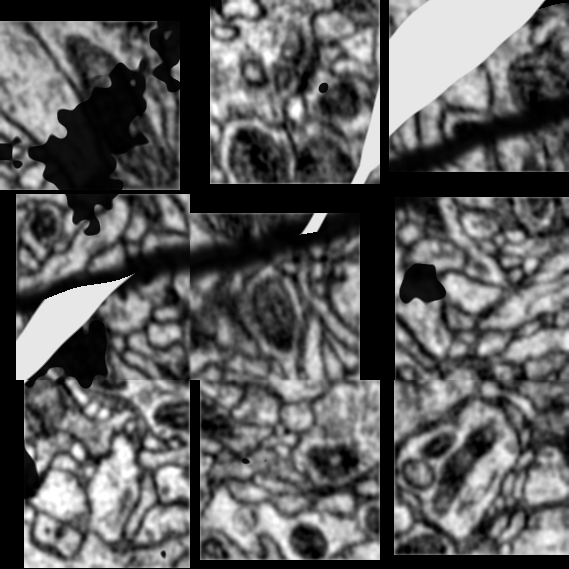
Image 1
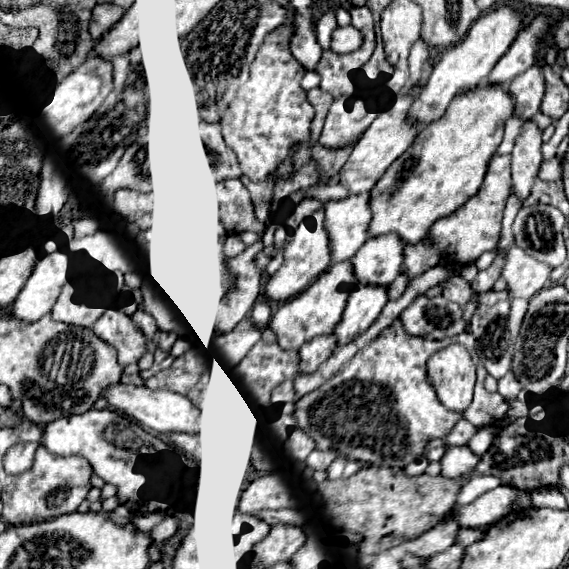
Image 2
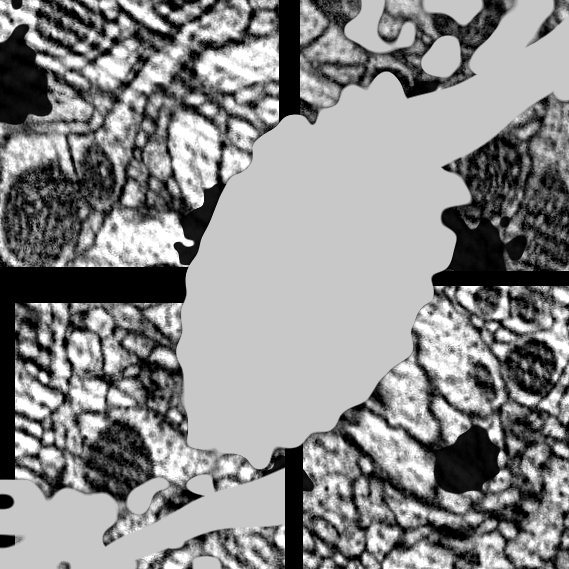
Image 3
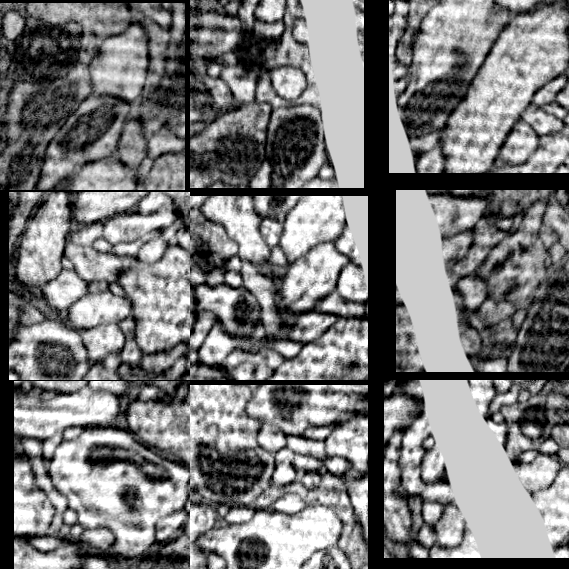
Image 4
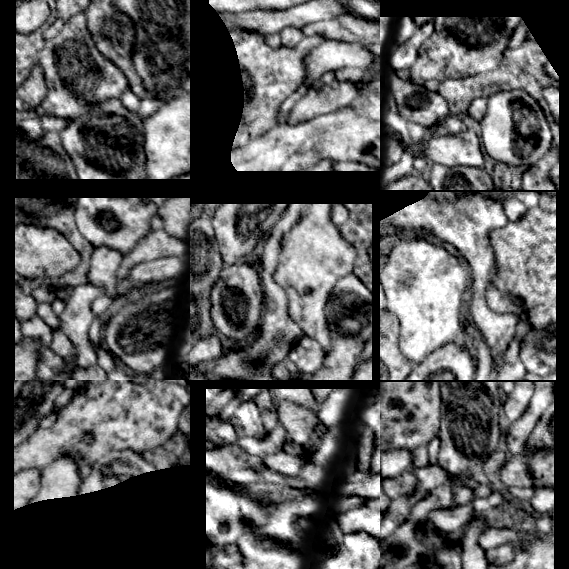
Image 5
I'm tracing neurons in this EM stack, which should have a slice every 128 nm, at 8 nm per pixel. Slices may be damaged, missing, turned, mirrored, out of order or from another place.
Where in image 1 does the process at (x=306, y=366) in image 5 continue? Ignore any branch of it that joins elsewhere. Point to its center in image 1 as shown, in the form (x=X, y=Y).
(x=477, y=226)

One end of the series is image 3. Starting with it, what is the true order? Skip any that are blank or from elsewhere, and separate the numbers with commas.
3, 2, 4, 1, 5

